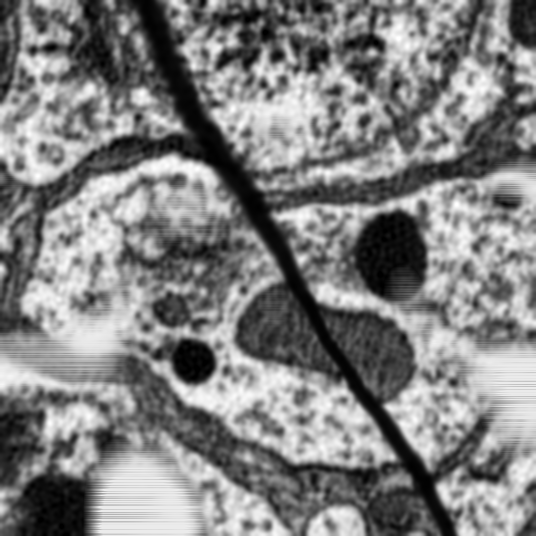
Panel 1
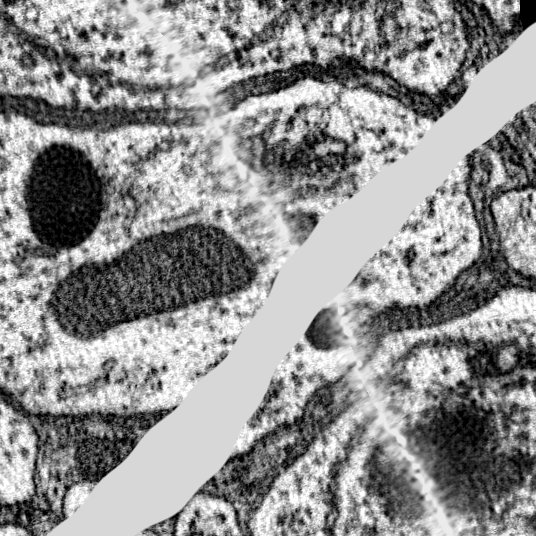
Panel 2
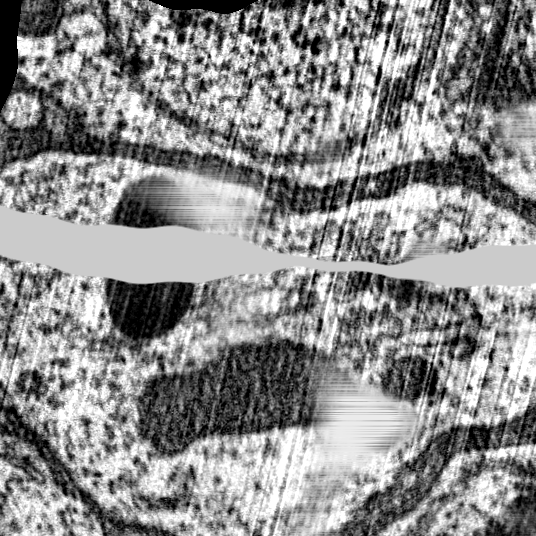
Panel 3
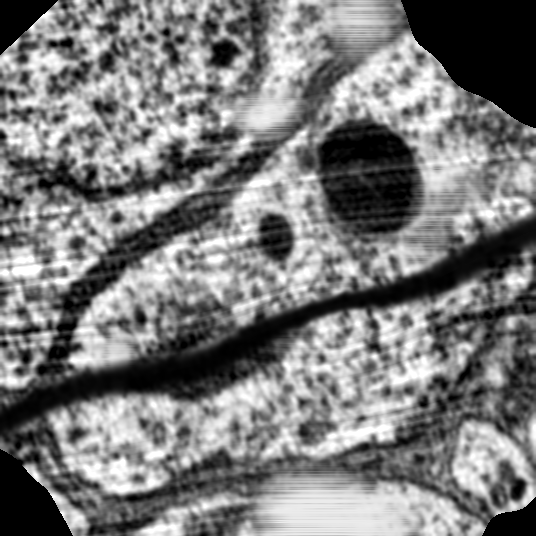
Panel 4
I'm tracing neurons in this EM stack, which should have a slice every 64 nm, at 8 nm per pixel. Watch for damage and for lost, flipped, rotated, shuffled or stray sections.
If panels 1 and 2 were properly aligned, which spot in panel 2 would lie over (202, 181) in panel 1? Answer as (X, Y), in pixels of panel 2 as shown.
(279, 110)

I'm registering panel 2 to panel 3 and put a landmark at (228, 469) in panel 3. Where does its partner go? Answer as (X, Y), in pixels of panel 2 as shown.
(147, 343)

